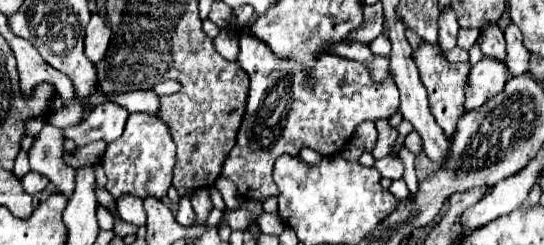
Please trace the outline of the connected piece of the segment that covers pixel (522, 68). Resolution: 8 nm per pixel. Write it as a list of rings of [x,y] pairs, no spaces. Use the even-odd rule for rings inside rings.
[[[514,23],[506,25],[504,29],[504,37],[506,37],[506,63],[510,67],[510,73],[512,75],[522,75],[528,71],[528,49],[524,49],[522,45],[522,33],[520,29],[516,29]]]

